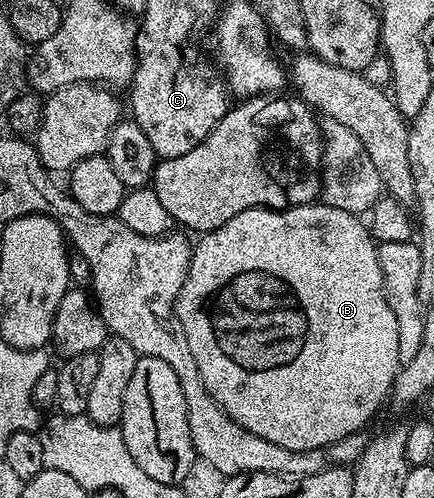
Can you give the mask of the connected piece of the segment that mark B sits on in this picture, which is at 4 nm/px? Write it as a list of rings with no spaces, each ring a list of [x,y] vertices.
[[[321,202],[313,204],[295,204],[288,208],[249,208],[236,218],[228,218],[224,226],[214,228],[201,237],[199,244],[193,245],[190,253],[190,265],[184,286],[178,295],[174,312],[188,338],[188,347],[192,349],[192,358],[200,366],[204,377],[204,386],[216,398],[216,402],[231,418],[240,422],[244,430],[284,446],[284,450],[307,452],[313,448],[323,448],[332,442],[340,442],[353,432],[361,432],[366,423],[378,412],[378,407],[391,395],[394,379],[397,378],[400,365],[400,334],[396,314],[386,301],[386,287],[382,285],[382,267],[378,257],[378,244],[370,234],[370,229],[362,224],[357,215],[344,210],[334,209]]]

